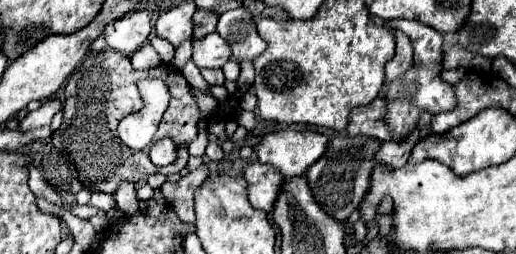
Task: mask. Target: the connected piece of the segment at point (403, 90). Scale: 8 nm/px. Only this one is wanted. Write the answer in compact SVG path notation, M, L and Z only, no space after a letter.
M391 19L391 21L385 21L385 25L391 29L397 29L397 31L403 31L411 39L413 49L415 49L413 69L409 69L409 73L403 73L399 77L399 81L389 85L389 89L383 89L383 97L387 99L385 119L387 119L389 127L397 135L409 135L417 127L419 111L427 109L429 113L441 113L441 111L449 111L455 107L455 93L453 93L451 85L439 79L441 59L443 59L443 53L441 53L443 35L415 19Z

